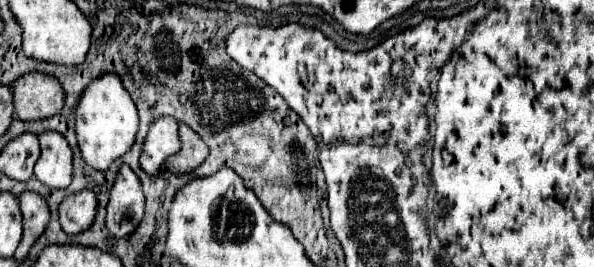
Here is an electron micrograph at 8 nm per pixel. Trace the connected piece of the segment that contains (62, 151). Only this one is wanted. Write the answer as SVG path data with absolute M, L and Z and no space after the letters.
M46 130L38 134L40 158L34 176L48 188L66 188L72 182L72 150L60 132Z

